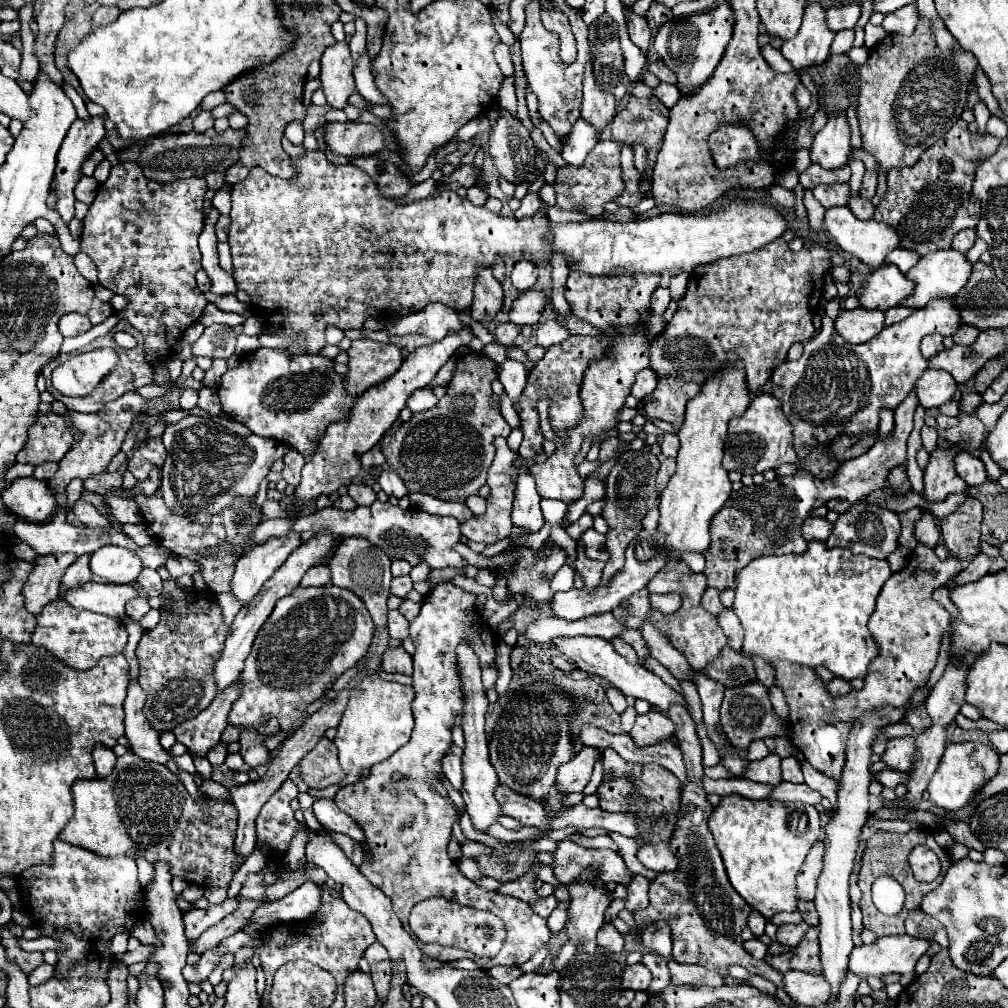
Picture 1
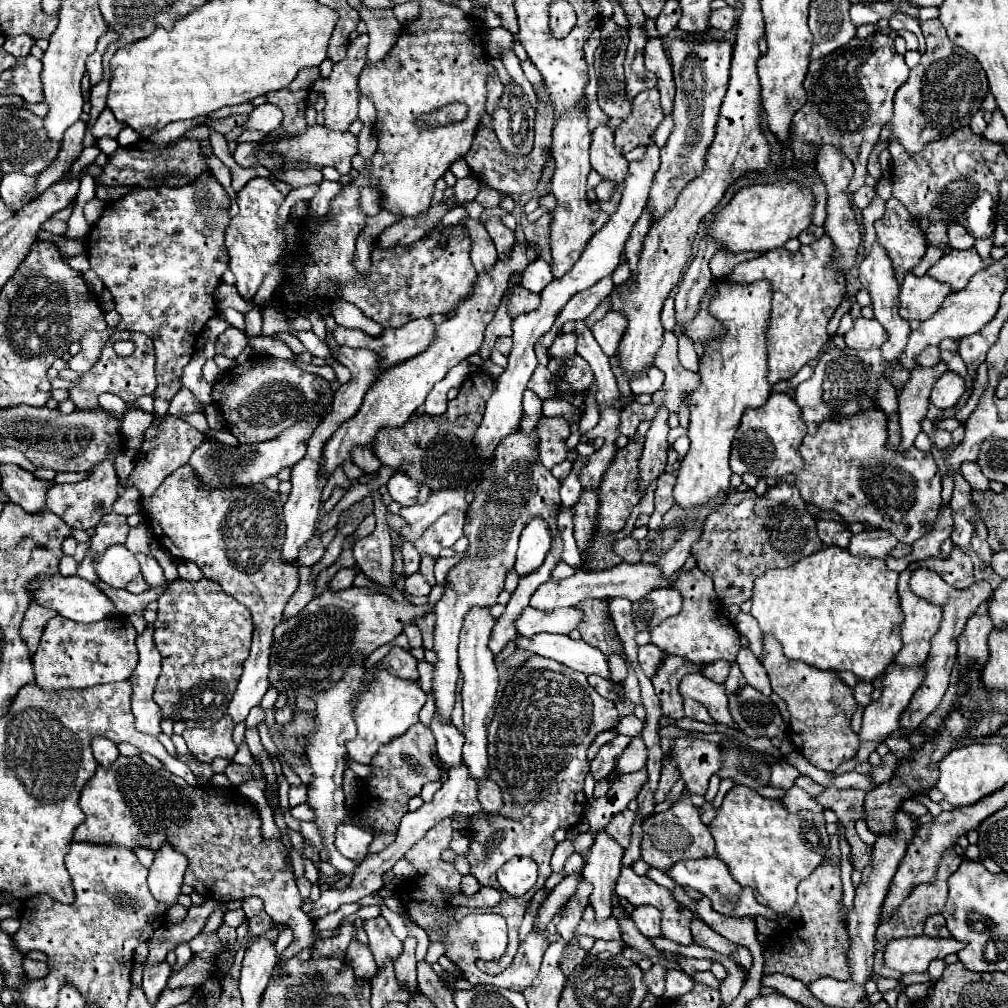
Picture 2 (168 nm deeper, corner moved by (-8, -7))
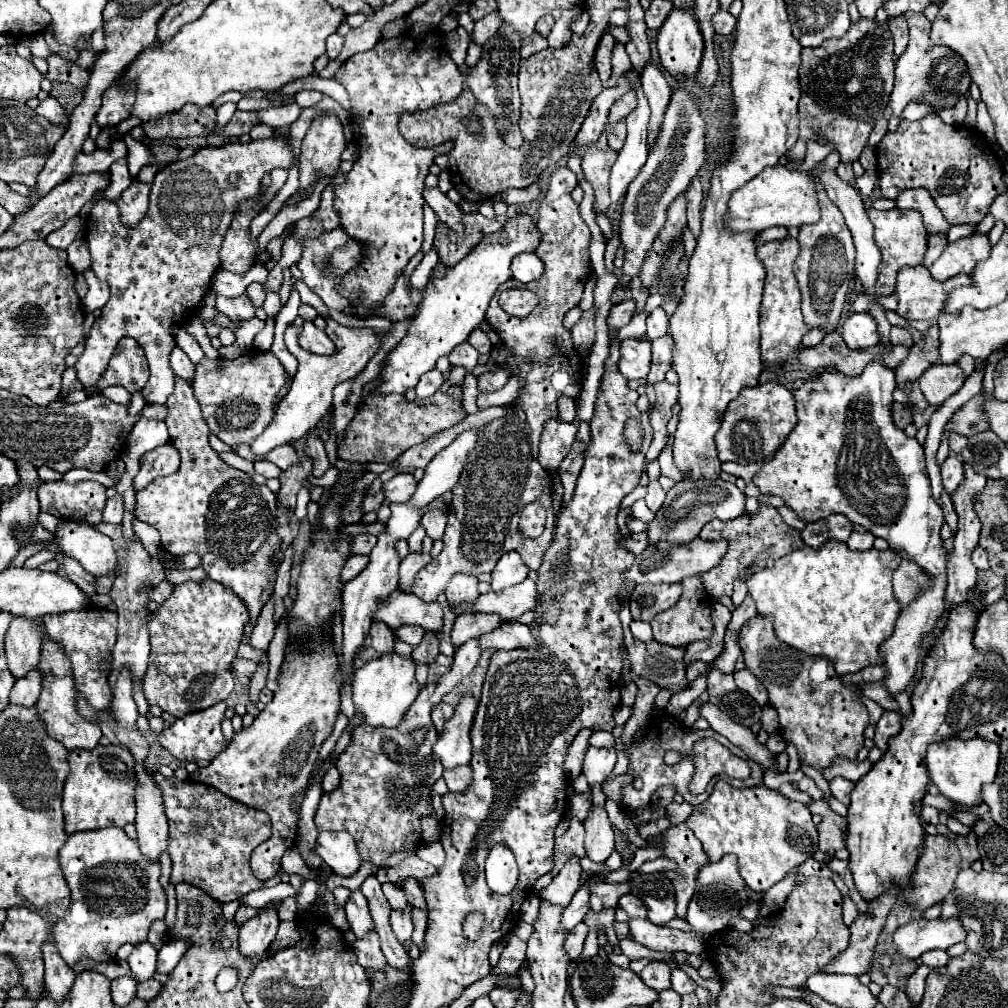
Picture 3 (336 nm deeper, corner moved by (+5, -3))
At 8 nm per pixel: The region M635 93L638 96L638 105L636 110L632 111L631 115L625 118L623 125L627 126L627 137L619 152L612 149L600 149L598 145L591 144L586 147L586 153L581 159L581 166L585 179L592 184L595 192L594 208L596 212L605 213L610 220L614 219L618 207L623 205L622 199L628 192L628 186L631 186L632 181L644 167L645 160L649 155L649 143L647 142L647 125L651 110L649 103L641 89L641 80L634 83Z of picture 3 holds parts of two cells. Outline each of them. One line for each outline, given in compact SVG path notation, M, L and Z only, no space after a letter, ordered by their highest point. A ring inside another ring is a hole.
M641 80L634 83L635 93L638 96L638 105L631 115L625 118L623 125L627 126L627 137L618 152L616 162L612 165L609 176L609 207L605 216L614 219L618 207L623 205L622 199L628 192L628 186L644 167L649 155L649 143L647 142L647 125L651 110L649 103L641 89Z
M591 144L581 159L584 177L592 184L596 195L593 205L596 212L605 213L609 207L609 176L617 155L618 152L612 149L600 149L598 145Z

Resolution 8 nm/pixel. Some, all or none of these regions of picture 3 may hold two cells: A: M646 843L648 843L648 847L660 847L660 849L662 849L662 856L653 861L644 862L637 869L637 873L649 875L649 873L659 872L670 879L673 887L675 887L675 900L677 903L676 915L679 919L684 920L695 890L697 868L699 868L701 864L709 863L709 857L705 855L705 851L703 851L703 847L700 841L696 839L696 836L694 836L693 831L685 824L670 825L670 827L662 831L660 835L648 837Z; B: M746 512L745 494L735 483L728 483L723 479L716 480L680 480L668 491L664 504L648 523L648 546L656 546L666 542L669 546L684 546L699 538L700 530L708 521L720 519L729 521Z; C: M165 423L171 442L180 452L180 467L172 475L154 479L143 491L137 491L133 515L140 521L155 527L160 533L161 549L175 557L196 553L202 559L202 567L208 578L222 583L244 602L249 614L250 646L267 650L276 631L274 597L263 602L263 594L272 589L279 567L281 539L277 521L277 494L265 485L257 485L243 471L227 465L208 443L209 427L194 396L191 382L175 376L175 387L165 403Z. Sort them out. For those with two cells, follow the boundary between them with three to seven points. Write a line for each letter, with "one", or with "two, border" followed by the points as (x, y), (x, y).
A: two, border (661, 857), (673, 860), (676, 866), (671, 870), (661, 870), (659, 872)
B: one
C: two, border (265, 602), (255, 626), (250, 629)

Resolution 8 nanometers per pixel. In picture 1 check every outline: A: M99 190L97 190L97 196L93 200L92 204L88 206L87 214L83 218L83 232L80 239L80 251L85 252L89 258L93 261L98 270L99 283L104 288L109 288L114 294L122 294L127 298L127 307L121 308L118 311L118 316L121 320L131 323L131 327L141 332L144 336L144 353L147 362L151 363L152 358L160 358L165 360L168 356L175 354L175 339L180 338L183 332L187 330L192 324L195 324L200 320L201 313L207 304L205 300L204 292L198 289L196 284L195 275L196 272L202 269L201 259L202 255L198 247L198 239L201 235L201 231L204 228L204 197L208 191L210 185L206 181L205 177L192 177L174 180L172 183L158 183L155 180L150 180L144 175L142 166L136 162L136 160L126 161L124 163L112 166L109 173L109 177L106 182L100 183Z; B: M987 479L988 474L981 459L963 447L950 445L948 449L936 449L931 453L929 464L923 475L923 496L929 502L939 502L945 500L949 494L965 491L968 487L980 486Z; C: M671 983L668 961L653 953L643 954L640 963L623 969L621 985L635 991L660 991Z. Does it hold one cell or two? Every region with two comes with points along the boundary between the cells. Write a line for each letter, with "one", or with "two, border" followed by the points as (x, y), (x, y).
A: one
B: two, border (964, 449), (953, 458), (953, 464), (956, 473), (968, 486)
C: two, border (640, 963), (651, 975), (648, 990)

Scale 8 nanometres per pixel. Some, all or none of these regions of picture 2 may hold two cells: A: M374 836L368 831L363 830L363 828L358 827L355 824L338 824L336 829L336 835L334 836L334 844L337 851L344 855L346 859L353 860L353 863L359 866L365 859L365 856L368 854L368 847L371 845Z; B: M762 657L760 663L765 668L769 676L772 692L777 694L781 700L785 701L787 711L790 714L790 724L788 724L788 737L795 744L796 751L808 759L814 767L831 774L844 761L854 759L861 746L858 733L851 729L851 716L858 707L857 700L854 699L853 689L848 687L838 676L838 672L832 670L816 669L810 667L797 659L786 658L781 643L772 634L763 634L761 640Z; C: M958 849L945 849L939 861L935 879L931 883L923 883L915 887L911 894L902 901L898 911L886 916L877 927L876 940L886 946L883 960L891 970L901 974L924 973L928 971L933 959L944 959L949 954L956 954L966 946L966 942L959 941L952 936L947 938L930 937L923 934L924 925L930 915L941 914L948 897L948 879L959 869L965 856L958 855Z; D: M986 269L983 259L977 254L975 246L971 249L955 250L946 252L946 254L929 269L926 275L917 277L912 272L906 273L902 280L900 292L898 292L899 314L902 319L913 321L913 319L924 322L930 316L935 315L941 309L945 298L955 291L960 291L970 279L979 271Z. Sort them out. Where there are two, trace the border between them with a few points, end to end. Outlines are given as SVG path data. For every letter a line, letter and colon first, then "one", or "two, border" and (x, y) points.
A: one
B: one
C: two, border (922, 934), (892, 938), (886, 945)
D: two, border (926, 274), (945, 282), (952, 291)

